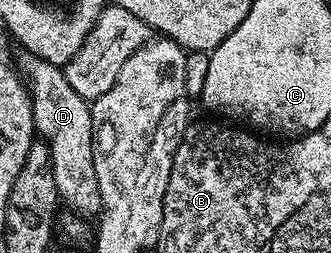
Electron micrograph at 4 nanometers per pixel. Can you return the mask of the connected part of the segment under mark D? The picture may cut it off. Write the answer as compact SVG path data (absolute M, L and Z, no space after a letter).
M27 53L21 56L18 67L32 95L36 135L50 149L54 185L60 194L60 203L85 221L95 220L102 209L102 193L98 189L98 173L94 173L94 132L89 100L78 97L78 93L70 89L61 68Z

